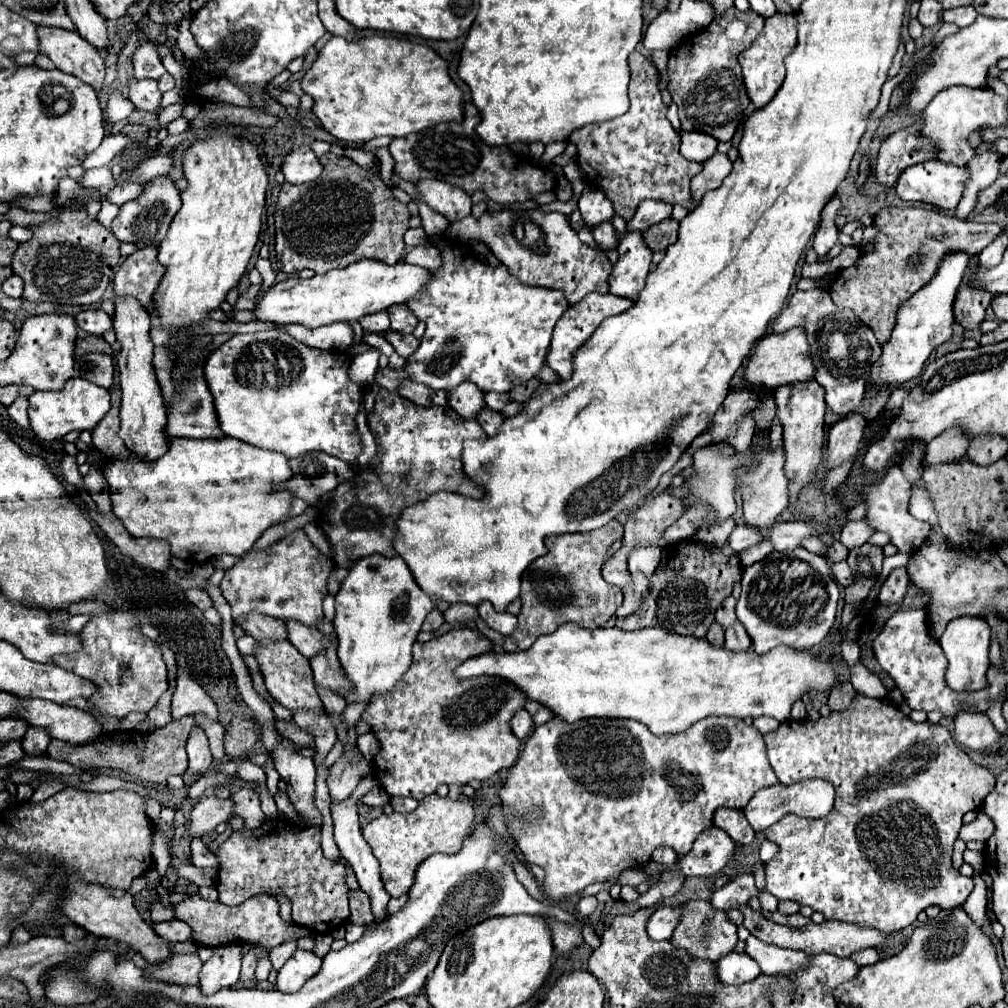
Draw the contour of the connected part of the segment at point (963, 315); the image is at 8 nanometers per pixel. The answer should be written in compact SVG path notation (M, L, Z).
M977 255L971 259L971 267L963 279L963 285L957 293L955 305L953 305L953 313L955 313L955 321L963 327L963 329L977 329L981 325L981 321L985 319L985 309L989 307L993 295L981 289L971 289L967 279L969 273L977 267Z

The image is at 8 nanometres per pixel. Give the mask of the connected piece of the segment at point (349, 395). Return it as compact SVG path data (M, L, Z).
M271 329L251 335L233 335L207 357L203 373L215 401L219 427L227 437L235 437L287 457L299 457L309 451L325 451L351 465L361 453L355 415L363 399L363 389L347 379L347 363L349 357L345 353L311 349L283 329Z

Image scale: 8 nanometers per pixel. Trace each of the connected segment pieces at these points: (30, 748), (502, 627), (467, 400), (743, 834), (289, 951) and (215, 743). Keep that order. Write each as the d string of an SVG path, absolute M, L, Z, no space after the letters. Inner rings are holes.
M29 727L23 741L21 741L21 745L23 745L25 755L37 757L37 755L45 755L45 749L47 749L49 741L51 741L51 737L47 737L47 733L43 729Z
M483 601L479 607L479 615L481 615L481 619L493 629L493 631L497 631L497 633L501 633L501 635L509 635L513 629L515 629L515 625L517 625L517 617L515 615L511 615L511 613L497 613L495 609L493 609L493 605L491 603L487 603L487 601Z
M469 381L457 385L455 389L447 389L447 401L449 401L451 409L465 419L473 419L475 413L481 407L485 407L483 391Z
M727 807L717 809L713 817L713 825L723 829L737 845L749 845L755 835L743 811L737 811L737 809L727 809Z
M291 939L291 941L287 941L285 945L277 945L277 949L271 949L271 953L269 953L269 957L271 957L271 961L273 961L273 967L275 969L281 969L283 967L283 963L293 955L297 951L297 939Z
M197 713L195 721L205 729L213 759L215 761L223 761L223 757L225 757L225 749L223 749L223 733L225 733L225 729L217 721L209 719L205 713Z

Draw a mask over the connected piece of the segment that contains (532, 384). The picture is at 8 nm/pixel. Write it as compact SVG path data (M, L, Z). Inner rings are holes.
M531 379L531 381L525 381L523 385L517 385L517 387L515 387L515 389L511 389L511 393L509 393L511 401L519 401L519 403L527 401L527 399L531 397L531 393L539 387L539 383L541 383L541 381Z

